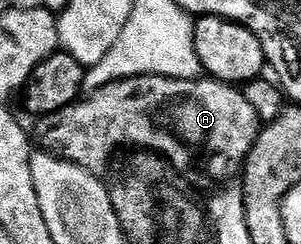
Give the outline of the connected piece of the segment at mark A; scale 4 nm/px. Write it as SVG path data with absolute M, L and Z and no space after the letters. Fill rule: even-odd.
M165 75L112 82L38 123L44 150L96 175L103 174L113 149L133 147L129 149L149 150L173 161L181 159L187 168L205 173L213 181L242 172L261 128L254 107L232 84L205 77L177 79Z

